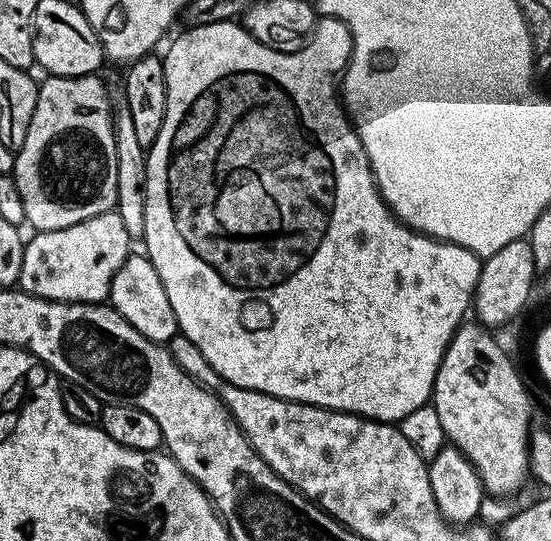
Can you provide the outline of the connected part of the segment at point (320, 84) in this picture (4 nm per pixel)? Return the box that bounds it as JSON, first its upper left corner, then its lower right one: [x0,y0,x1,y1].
[143,17,482,423]

